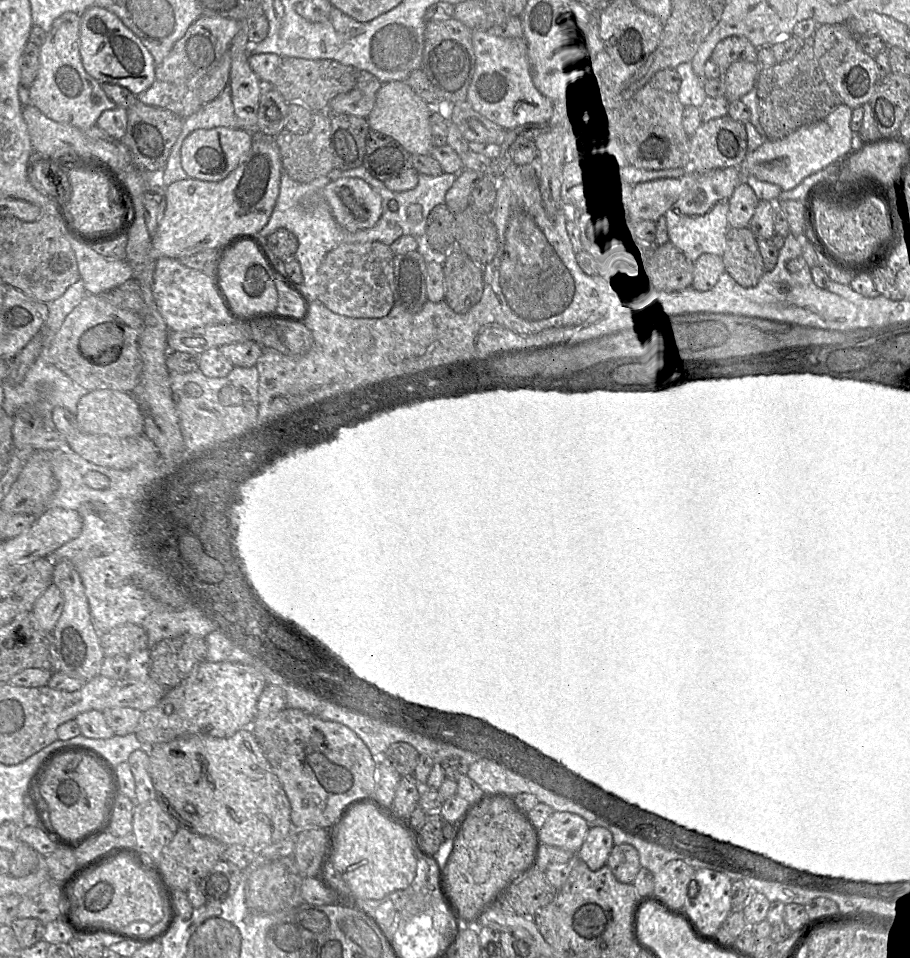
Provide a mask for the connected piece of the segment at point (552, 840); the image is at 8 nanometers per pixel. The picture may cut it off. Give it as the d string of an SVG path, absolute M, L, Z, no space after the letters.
M553 812L539 832L539 842L577 853L589 830L586 821L569 812Z

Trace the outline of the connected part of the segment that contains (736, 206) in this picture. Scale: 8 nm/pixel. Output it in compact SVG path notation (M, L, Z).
M741 182L728 201L728 228L748 227L758 202L752 189L746 183Z

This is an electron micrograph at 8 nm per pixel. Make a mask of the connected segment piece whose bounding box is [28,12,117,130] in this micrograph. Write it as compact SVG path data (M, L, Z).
M66 12L54 20L44 43L39 47L39 69L29 90L30 103L49 119L86 130L102 112L117 105L106 95L101 83L84 69L80 56L80 15Z

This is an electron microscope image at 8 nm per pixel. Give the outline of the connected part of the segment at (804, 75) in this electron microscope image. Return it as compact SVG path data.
M812 38L803 42L791 60L759 69L755 83L757 112L766 140L782 139L803 126L818 122L842 103L824 79L814 56Z

